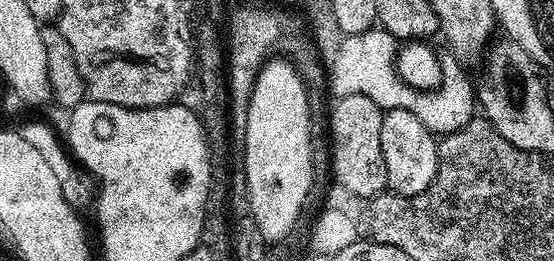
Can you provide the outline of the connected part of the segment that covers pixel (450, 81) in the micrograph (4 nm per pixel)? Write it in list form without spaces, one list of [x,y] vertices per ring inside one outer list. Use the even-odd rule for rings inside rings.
[[[375,25],[371,31],[345,36],[341,41],[343,43],[339,45],[338,52],[334,55],[334,64],[329,64],[328,67],[328,87],[333,94],[335,91],[335,96],[363,95],[364,97],[372,97],[372,101],[376,101],[376,105],[380,105],[383,112],[391,111],[392,109],[408,109],[408,113],[416,116],[429,131],[433,131],[435,136],[438,137],[451,135],[453,131],[468,125],[468,121],[475,118],[475,86],[472,83],[470,85],[469,79],[462,72],[461,65],[458,64],[461,62],[453,54],[446,53],[446,55],[443,54],[441,56],[442,83],[440,86],[434,88],[433,91],[415,91],[413,87],[406,86],[398,75],[396,60],[400,50],[399,40],[389,35],[387,31],[382,30],[381,26]]]

